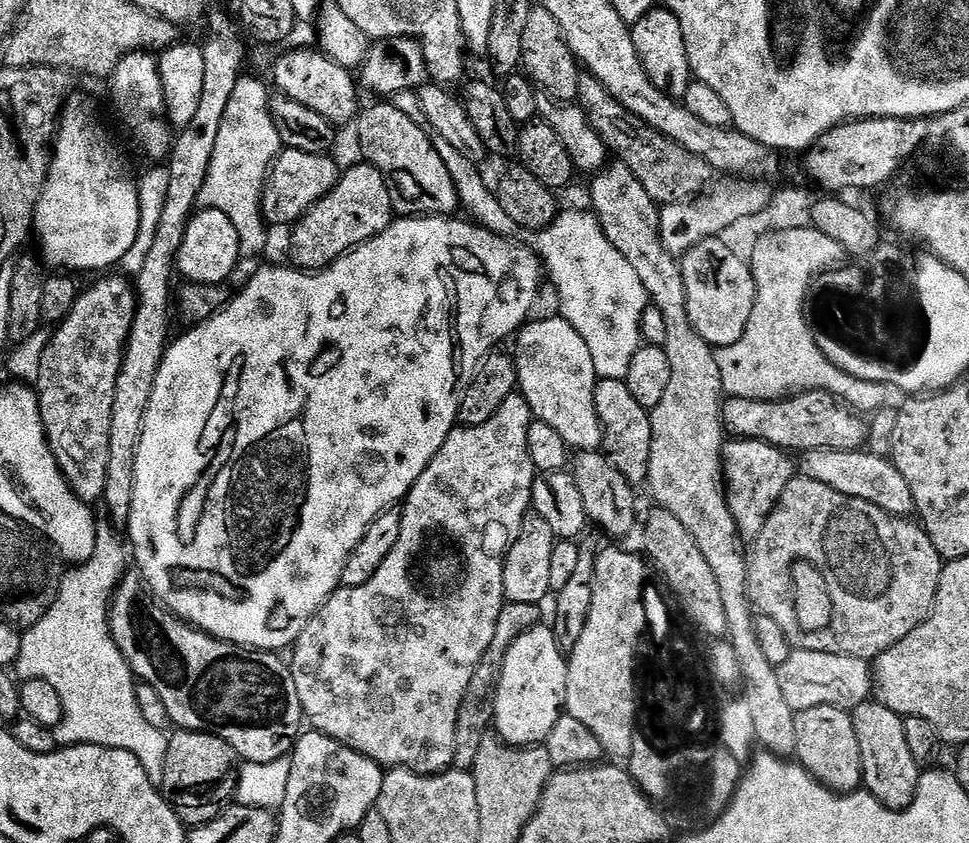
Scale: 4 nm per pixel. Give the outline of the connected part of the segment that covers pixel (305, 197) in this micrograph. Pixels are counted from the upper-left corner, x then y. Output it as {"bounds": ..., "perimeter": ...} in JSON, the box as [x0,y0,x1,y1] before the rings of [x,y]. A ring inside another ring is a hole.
{"bounds":[262,149,340,226],"perimeter":[[[283,149],[277,156],[266,178],[262,196],[262,213],[272,226],[290,226],[315,207],[317,202],[336,188],[340,177],[334,161],[329,155],[311,155],[309,152]]]}

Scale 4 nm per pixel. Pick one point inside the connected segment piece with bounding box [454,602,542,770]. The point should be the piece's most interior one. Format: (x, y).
(476, 716)

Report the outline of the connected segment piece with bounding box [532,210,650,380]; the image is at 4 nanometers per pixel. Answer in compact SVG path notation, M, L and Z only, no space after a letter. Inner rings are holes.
M561 211L556 219L546 228L535 233L532 248L544 259L548 267L548 276L556 287L556 296L560 299L559 315L582 334L582 342L590 346L590 358L594 358L594 370L597 377L606 380L624 380L630 370L630 362L634 354L642 347L641 324L643 312L648 308L649 301L638 274L634 274L634 266L618 254L608 243L606 234L602 230L600 220L595 212L564 212Z

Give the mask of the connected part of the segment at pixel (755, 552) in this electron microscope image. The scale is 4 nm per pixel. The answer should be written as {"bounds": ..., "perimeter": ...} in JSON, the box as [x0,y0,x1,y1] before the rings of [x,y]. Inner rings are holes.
{"bounds":[747,474,945,662],"perimeter":[[[803,474],[788,483],[766,526],[762,526],[762,534],[751,541],[747,558],[748,596],[753,608],[757,613],[772,616],[778,627],[789,632],[788,640],[793,649],[809,648],[813,652],[842,654],[869,662],[902,642],[906,634],[927,620],[936,602],[940,572],[945,566],[934,542],[930,542],[928,532],[915,519],[891,516],[870,502],[850,498]],[[803,560],[832,587],[828,592],[832,608],[827,610],[826,620],[814,628],[804,628],[806,622],[800,610],[800,592],[792,581],[795,564]]]}

